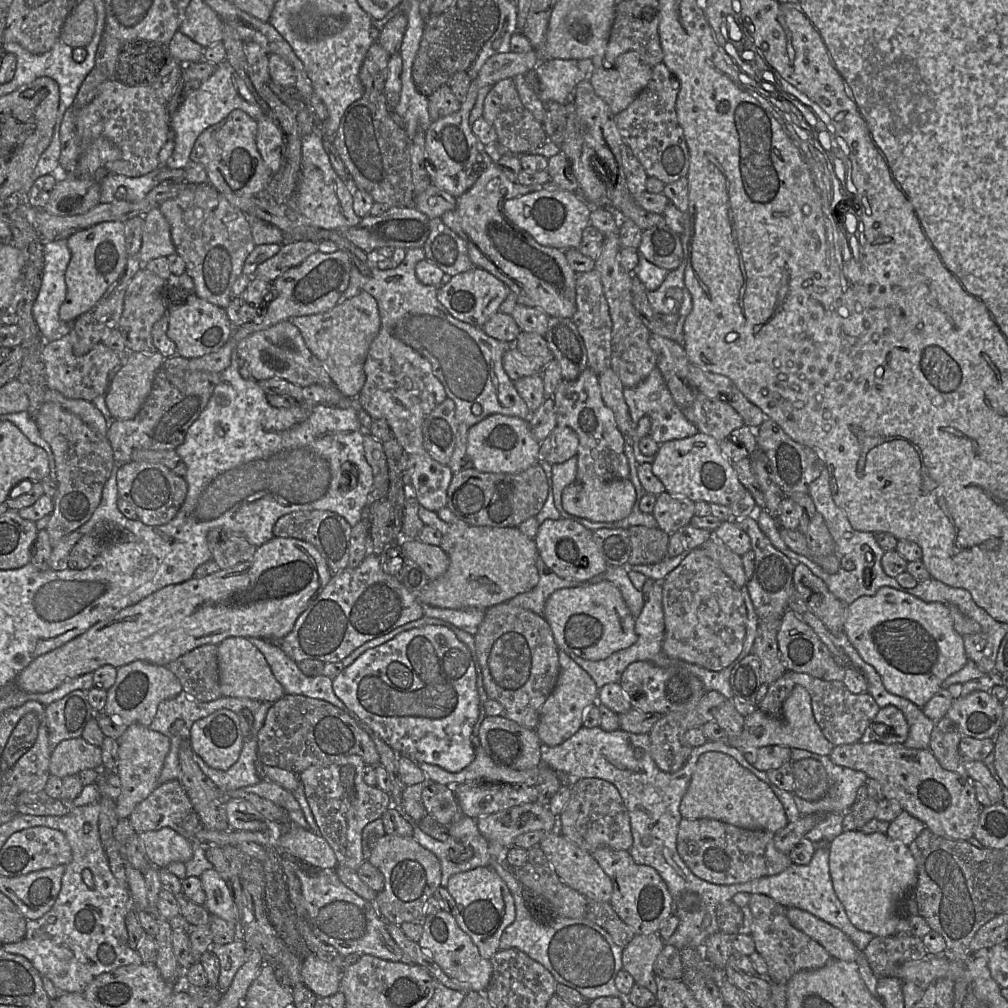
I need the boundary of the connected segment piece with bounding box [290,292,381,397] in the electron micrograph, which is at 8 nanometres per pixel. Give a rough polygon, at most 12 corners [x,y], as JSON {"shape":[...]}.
{"shape":[[367,292],[290,319],[336,387],[357,397],[381,328]]}

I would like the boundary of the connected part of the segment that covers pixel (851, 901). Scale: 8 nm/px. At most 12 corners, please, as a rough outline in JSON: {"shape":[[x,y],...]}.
{"shape":[[843,831],[829,844],[834,891],[851,923],[898,933],[917,883],[908,846]]}

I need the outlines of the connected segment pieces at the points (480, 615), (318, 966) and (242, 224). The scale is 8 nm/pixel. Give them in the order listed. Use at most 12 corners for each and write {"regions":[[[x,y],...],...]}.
{"regions":[[[422,605],[424,616],[444,620],[475,636],[485,609]],[[311,953],[303,983],[317,998],[340,991],[342,971]],[[209,182],[158,207],[198,297],[226,309],[256,246]]]}

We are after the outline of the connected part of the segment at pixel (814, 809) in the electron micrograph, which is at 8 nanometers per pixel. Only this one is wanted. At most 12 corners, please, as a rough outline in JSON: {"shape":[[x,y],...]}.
{"shape":[[791,749],[791,760],[813,758],[829,776],[820,800],[793,796],[802,815],[845,814],[868,776],[829,756]]}

